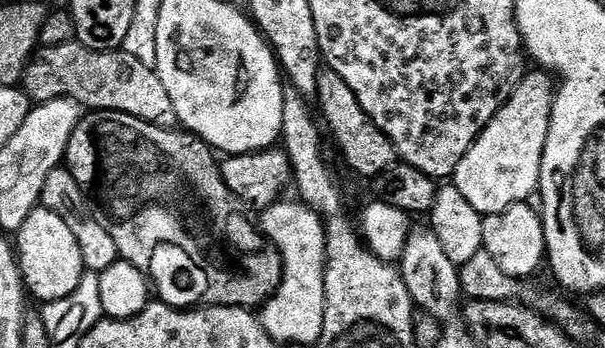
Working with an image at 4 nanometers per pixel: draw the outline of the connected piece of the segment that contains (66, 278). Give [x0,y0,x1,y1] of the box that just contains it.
[16,207,88,303]

